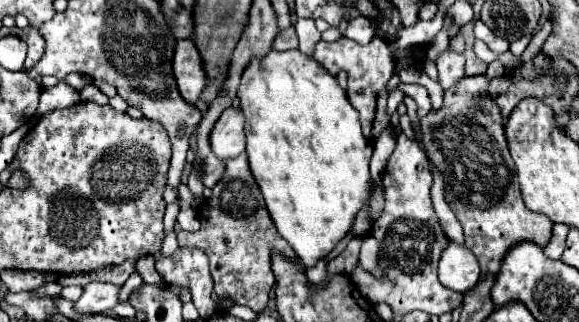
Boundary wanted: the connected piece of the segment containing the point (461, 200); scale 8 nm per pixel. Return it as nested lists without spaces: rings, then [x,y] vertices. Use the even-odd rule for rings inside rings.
[[[485,75],[465,77],[457,87],[445,91],[443,107],[429,111],[421,119],[421,135],[429,159],[441,169],[445,179],[445,199],[463,225],[465,247],[471,249],[481,265],[481,277],[497,273],[505,253],[523,241],[539,247],[549,243],[553,223],[535,211],[529,211],[521,199],[515,163],[509,155],[501,113],[491,97],[483,111],[473,107],[477,93],[487,85]]]

